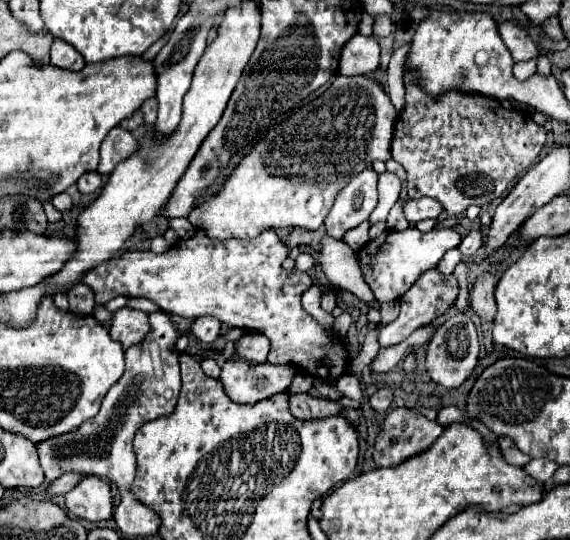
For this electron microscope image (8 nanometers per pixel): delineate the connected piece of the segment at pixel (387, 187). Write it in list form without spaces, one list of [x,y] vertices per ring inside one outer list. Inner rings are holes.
[[[385,171],[379,175],[379,205],[373,209],[373,213],[369,215],[369,223],[375,225],[379,221],[385,221],[391,207],[397,203],[401,193],[401,181],[397,179],[397,175]]]

